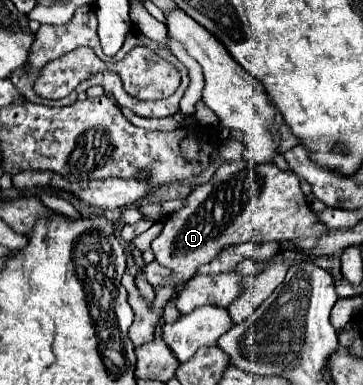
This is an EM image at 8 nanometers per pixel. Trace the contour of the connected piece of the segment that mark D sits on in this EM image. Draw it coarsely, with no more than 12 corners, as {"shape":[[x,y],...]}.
{"shape":[[224,163],[152,241],[154,301],[121,279],[134,347],[222,247],[322,235],[294,173]]}

